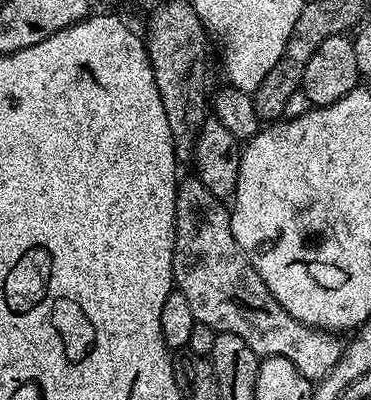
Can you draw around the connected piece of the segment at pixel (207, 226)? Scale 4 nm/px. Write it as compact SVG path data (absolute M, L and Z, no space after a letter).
M196 176L183 177L178 183L176 196L176 220L174 221L174 269L172 271L177 293L183 294L192 307L192 316L195 322L208 324L220 334L235 334L256 352L259 359L272 356L284 356L300 368L300 372L310 383L317 384L342 356L343 340L337 333L328 330L318 330L298 322L272 296L272 292L264 284L264 280L256 272L248 256L236 244L236 236L232 236L230 210L227 203L221 198L212 196L208 188Z

